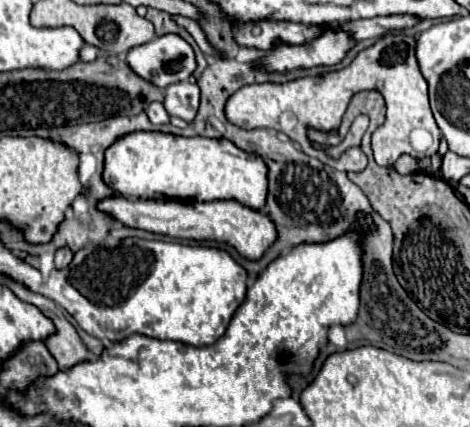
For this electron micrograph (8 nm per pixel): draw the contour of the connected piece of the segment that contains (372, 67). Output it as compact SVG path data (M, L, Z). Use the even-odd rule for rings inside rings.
M387 34L381 40L377 40L371 48L359 52L359 56L343 70L329 72L325 76L307 76L307 78L297 78L285 84L251 84L239 88L235 94L231 94L225 102L225 116L231 124L253 130L253 128L275 128L279 130L279 114L283 112L293 112L297 116L297 126L289 136L297 140L303 148L305 154L319 158L321 162L345 170L345 172L361 172L367 166L367 158L361 148L347 148L339 160L333 160L327 156L325 150L313 148L307 130L319 130L323 134L327 132L337 132L341 118L347 110L347 104L355 92L361 90L377 90L387 104L387 120L383 122L379 130L379 140L375 142L375 160L379 166L393 166L395 160L401 154L411 154L413 158L425 158L433 156L439 148L441 140L441 130L435 124L435 118L429 108L427 100L427 82L423 74L419 74L419 64L415 62L415 38L409 38L405 34ZM415 128L425 128L433 136L433 146L421 154L411 148L409 136Z

